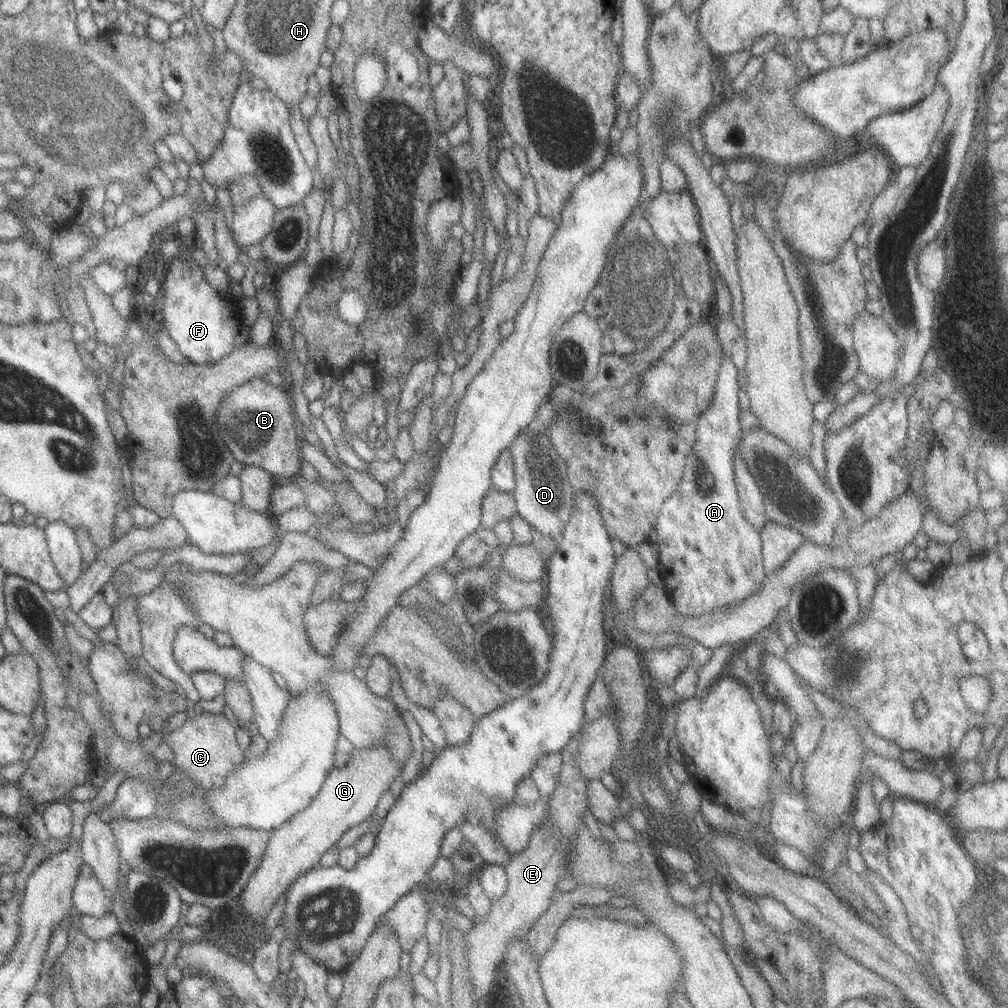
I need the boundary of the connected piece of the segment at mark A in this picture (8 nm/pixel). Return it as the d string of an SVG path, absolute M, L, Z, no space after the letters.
M723 356L713 383L713 396L703 414L699 414L695 426L695 441L684 461L681 481L676 489L663 501L653 534L656 536L658 561L655 570L664 584L667 598L677 614L699 616L747 598L759 590L766 575L760 555L759 531L746 521L740 509L733 479L733 460L741 428L738 424L740 410L737 398L737 373L740 370L729 358Z

